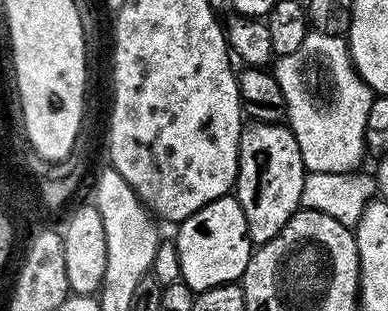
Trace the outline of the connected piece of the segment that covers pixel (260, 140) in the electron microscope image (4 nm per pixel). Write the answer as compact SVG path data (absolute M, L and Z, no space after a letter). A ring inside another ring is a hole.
M283 122L280 123L256 123L247 128L244 138L240 140L240 163L246 161L258 161L262 157L274 157L282 155L282 187L276 187L274 175L258 165L240 165L240 178L238 180L238 198L240 204L244 206L244 212L248 217L248 229L252 237L253 244L263 245L269 243L274 237L282 233L282 223L289 223L290 213L301 210L301 203L286 201L288 197L278 197L278 193L284 187L290 187L290 191L303 191L306 178L306 168L302 149L298 145L296 135L290 127ZM281 123L281 124L280 124ZM240 191L240 192L239 192Z

